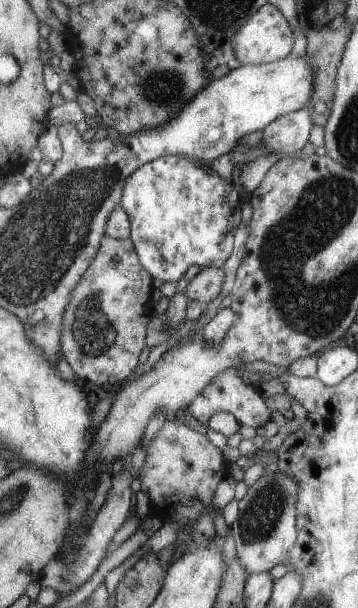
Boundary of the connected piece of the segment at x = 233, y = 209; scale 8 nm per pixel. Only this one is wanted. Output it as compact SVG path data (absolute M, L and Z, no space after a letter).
M168 155L139 166L127 179L120 206L130 219L133 240L141 265L155 279L177 283L191 265L222 268L234 248L234 235L241 225L241 195L233 181L211 169L211 163L196 165L187 156Z

